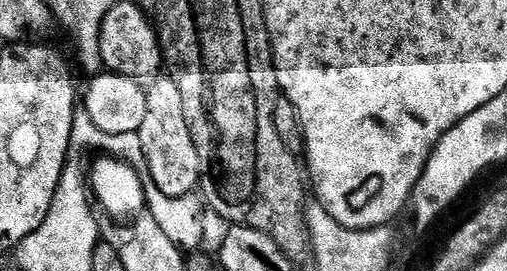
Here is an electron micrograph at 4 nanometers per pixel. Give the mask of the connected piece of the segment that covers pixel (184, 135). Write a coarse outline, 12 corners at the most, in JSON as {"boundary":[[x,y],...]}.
{"boundary":[[146,85],[143,158],[161,194],[190,196],[203,175],[181,90]]}

